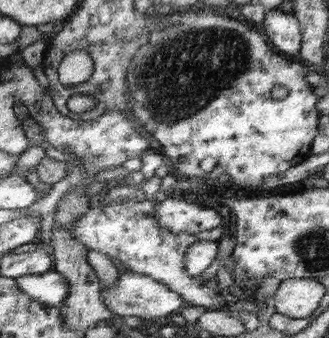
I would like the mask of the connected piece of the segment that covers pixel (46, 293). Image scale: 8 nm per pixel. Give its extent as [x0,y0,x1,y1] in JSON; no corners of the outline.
[17,269,69,307]

